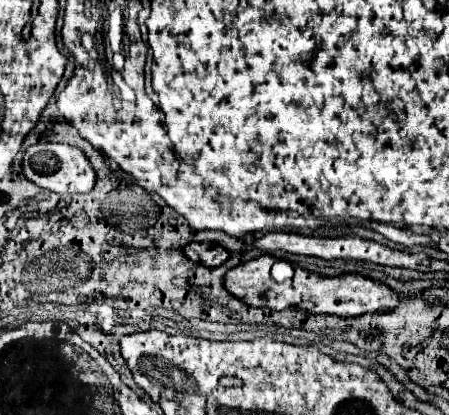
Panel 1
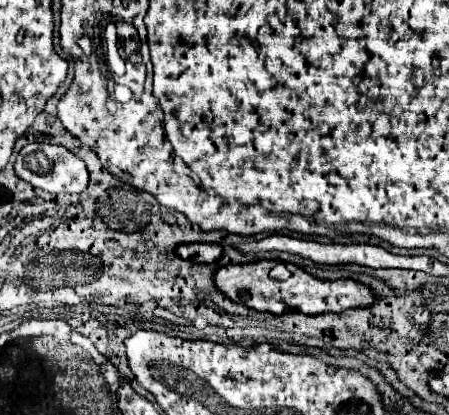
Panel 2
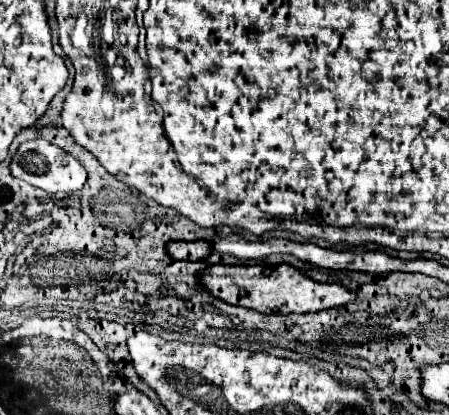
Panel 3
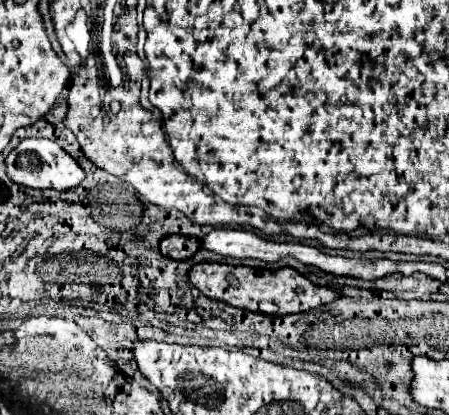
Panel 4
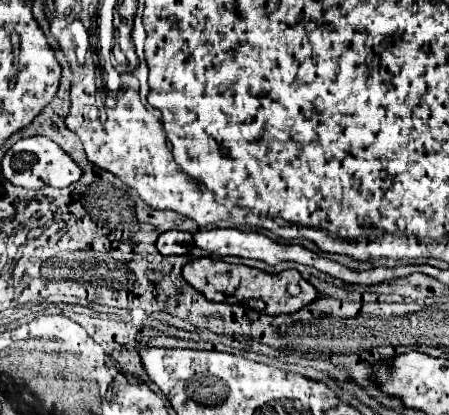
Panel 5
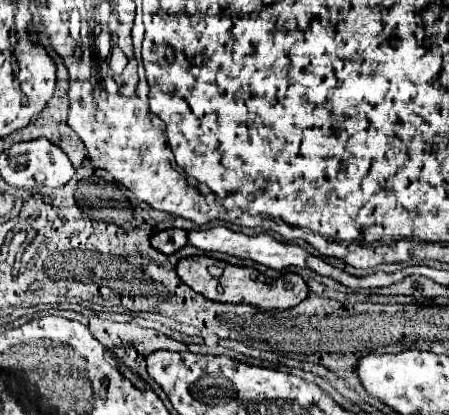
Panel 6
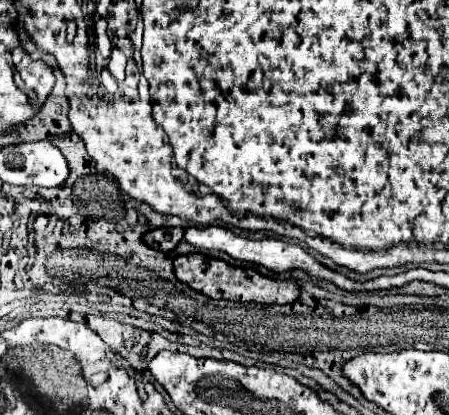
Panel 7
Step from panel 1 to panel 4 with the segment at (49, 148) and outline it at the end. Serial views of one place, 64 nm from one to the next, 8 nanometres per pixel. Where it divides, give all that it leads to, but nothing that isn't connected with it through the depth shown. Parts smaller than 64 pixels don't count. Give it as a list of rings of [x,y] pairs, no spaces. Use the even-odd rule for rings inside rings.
[[[26,138],[6,156],[6,174],[12,182],[28,188],[70,190],[84,180],[84,170],[78,162],[48,138]]]

